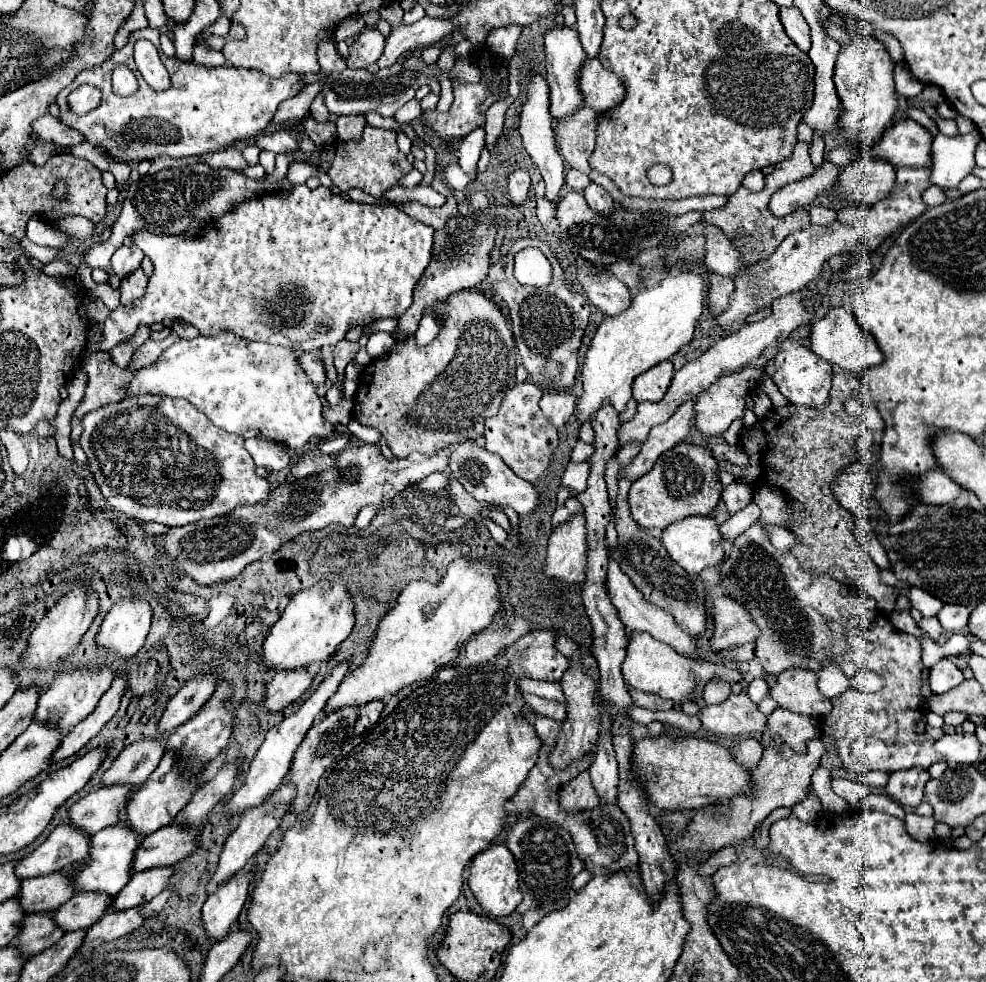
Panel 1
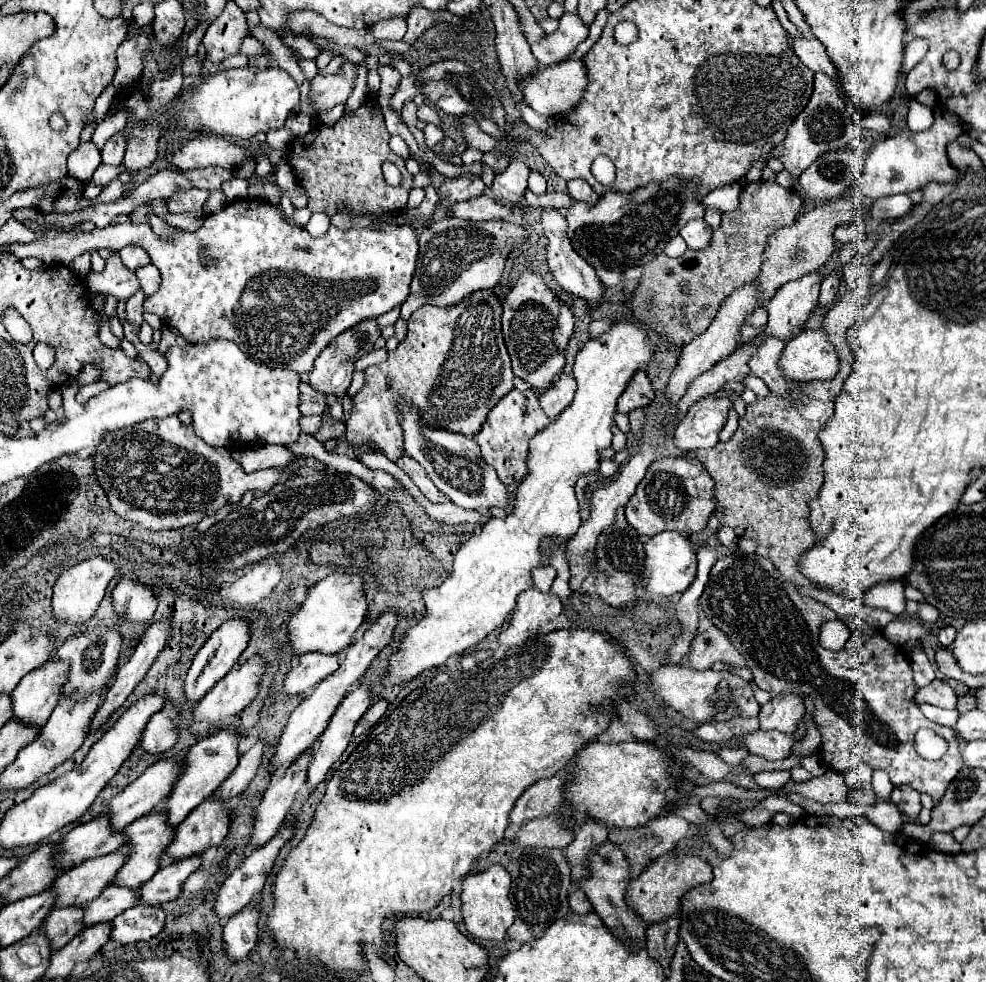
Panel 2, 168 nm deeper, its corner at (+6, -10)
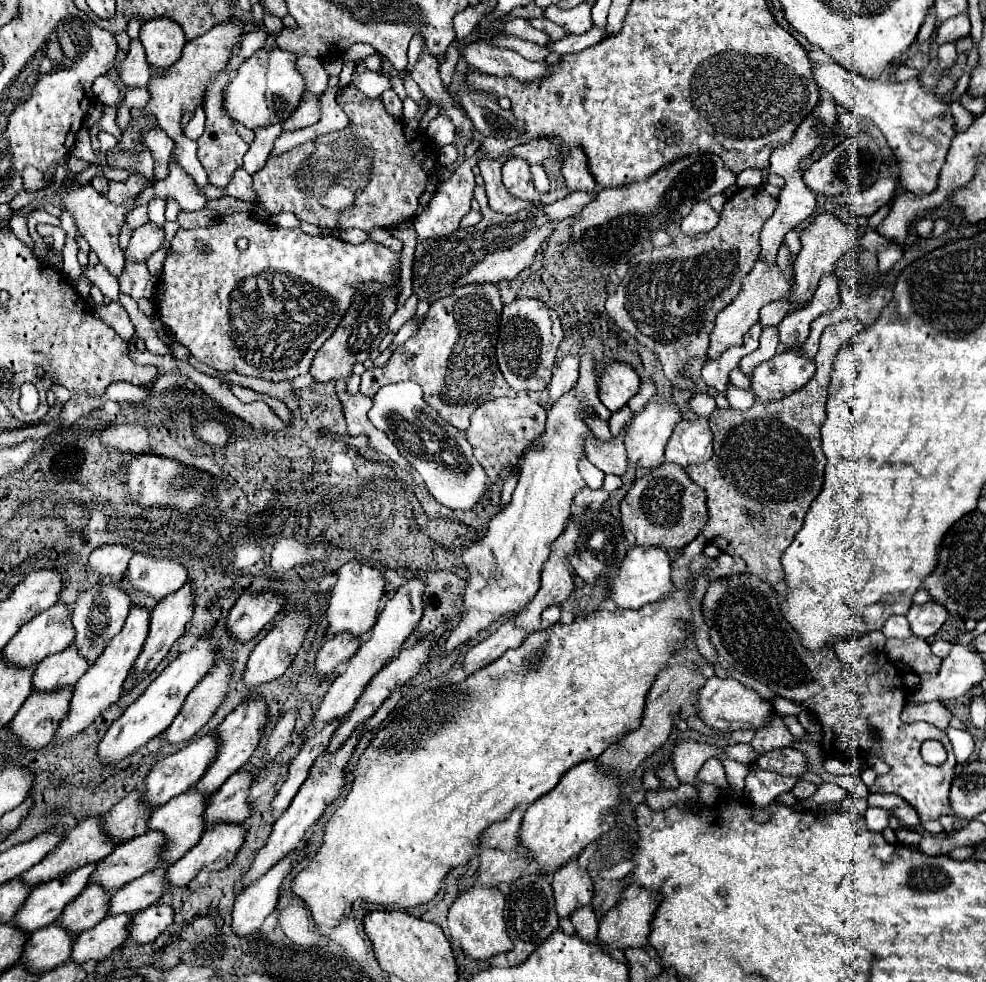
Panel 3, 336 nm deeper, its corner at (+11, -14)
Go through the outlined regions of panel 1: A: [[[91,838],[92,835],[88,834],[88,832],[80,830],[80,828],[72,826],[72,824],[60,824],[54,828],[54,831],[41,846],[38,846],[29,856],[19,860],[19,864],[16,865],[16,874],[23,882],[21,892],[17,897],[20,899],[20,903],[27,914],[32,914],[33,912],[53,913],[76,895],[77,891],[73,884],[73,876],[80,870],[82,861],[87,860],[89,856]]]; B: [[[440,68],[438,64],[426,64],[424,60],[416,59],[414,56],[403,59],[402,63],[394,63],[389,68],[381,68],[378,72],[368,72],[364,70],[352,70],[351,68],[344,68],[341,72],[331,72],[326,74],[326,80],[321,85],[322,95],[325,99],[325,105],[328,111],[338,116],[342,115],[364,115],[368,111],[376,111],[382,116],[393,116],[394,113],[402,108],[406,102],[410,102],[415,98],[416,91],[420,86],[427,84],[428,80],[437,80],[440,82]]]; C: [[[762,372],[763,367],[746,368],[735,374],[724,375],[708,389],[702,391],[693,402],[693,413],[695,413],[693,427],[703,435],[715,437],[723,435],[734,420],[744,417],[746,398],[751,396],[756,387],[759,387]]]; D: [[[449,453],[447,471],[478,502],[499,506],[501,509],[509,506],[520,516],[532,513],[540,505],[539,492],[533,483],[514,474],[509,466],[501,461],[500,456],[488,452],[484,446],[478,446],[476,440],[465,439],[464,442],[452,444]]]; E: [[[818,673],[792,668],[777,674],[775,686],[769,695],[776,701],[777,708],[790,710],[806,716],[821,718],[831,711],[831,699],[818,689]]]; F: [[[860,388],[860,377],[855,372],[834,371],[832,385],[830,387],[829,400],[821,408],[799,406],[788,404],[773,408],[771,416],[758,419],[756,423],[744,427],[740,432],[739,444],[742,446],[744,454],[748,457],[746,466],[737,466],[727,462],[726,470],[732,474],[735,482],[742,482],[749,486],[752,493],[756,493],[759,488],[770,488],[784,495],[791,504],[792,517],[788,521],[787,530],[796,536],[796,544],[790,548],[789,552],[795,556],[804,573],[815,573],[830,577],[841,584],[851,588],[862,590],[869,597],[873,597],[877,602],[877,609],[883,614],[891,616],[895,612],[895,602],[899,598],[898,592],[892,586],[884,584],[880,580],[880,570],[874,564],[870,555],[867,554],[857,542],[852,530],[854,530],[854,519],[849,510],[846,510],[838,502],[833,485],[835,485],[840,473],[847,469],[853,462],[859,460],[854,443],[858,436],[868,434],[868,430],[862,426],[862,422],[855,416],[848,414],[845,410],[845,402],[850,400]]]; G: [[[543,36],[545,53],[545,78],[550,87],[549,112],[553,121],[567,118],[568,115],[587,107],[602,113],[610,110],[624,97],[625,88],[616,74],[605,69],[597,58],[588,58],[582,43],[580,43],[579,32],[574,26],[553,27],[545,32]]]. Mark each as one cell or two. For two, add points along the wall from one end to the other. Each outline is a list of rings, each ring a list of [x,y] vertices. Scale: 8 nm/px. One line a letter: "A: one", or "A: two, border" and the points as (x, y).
A: two, border (81, 862), (68, 863), (55, 871), (43, 875), (25, 877), (22, 880)
B: one
C: one
D: one
E: one
F: one
G: two, border (587, 57), (579, 68), (577, 78), (583, 106)

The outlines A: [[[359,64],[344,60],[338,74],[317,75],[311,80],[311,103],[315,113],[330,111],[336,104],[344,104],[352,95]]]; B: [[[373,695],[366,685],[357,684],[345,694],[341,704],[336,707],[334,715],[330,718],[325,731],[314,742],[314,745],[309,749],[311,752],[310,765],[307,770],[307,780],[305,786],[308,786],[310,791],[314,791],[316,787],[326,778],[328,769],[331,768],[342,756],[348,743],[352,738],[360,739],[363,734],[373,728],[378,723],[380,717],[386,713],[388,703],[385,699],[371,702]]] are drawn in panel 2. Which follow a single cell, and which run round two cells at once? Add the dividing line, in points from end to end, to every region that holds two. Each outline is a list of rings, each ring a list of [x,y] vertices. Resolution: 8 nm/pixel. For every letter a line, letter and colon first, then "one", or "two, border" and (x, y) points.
A: one
B: two, border (371, 702), (355, 723), (352, 732), (353, 737)

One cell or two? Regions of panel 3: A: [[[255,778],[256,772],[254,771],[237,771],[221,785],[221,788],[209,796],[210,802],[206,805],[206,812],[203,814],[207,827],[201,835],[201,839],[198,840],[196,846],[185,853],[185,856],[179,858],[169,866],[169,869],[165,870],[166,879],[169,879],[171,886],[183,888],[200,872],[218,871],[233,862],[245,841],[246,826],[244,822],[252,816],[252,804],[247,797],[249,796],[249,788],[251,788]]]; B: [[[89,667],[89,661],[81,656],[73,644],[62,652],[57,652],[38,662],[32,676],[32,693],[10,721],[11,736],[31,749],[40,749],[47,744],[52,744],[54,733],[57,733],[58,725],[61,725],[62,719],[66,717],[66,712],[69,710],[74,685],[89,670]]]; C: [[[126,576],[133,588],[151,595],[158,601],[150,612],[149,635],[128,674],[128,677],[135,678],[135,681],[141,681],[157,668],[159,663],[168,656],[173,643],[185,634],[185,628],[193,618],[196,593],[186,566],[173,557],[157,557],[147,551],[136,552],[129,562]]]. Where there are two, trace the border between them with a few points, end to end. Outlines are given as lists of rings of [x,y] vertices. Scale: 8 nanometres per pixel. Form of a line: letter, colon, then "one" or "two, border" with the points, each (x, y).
A: two, border (243, 824), (220, 822), (213, 826), (207, 826)
B: two, border (73, 687), (61, 686), (50, 691), (32, 691)
C: two, border (189, 581), (173, 591), (158, 601)

